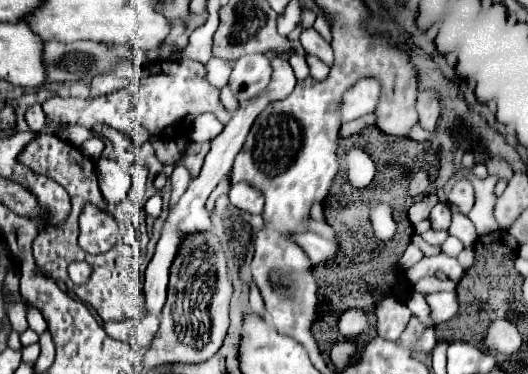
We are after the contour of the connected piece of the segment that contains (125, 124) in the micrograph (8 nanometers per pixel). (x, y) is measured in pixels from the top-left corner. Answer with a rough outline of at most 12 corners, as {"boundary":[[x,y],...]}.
{"boundary":[[149,62],[98,98],[52,96],[52,124],[106,124],[131,138],[232,116],[204,64]]}

